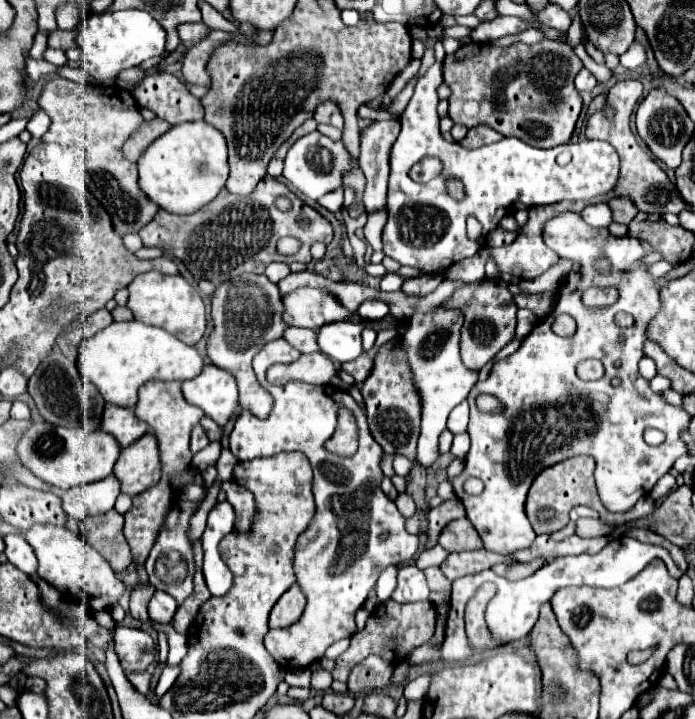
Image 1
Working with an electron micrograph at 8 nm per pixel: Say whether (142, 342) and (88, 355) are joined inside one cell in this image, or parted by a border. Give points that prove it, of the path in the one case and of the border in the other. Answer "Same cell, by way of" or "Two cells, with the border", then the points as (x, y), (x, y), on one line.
Same cell, by way of (139, 344)

